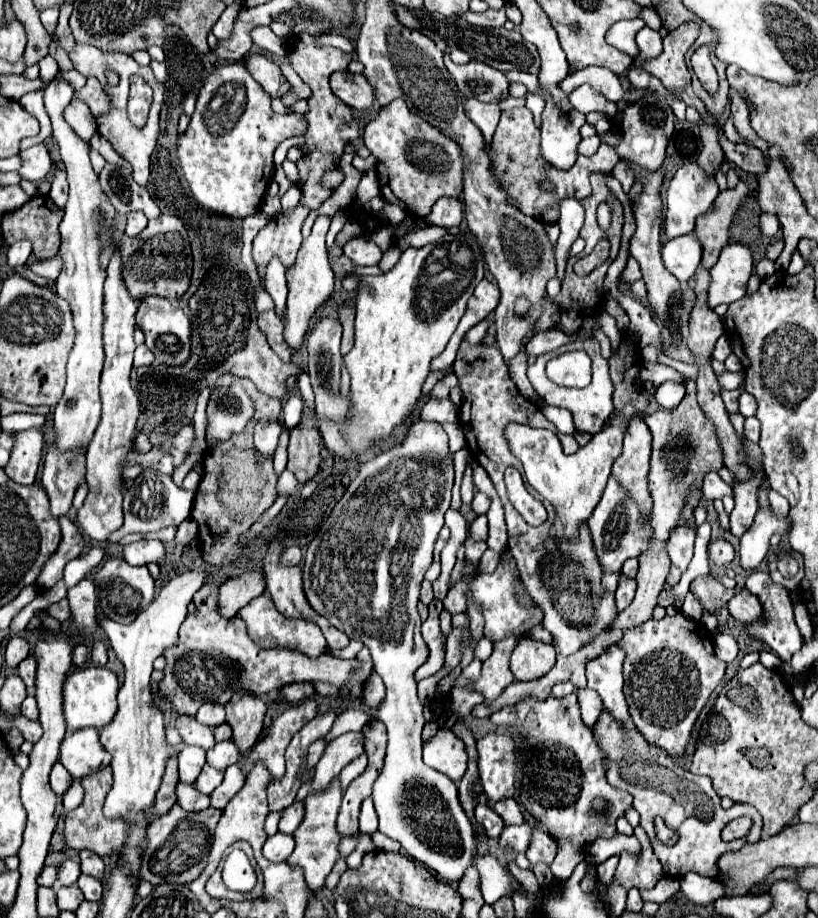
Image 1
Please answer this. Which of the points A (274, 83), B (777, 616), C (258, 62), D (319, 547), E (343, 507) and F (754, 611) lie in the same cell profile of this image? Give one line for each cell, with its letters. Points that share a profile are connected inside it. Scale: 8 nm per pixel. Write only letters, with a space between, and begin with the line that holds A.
A C
B
D E
F

